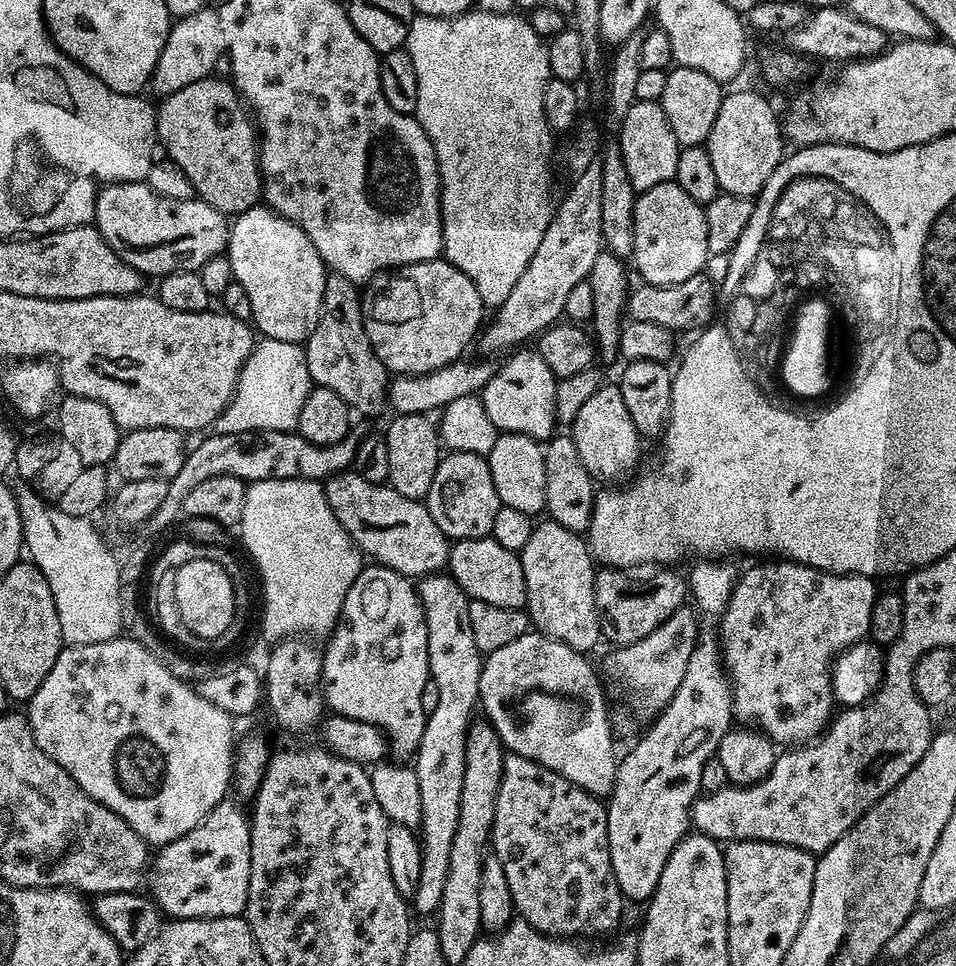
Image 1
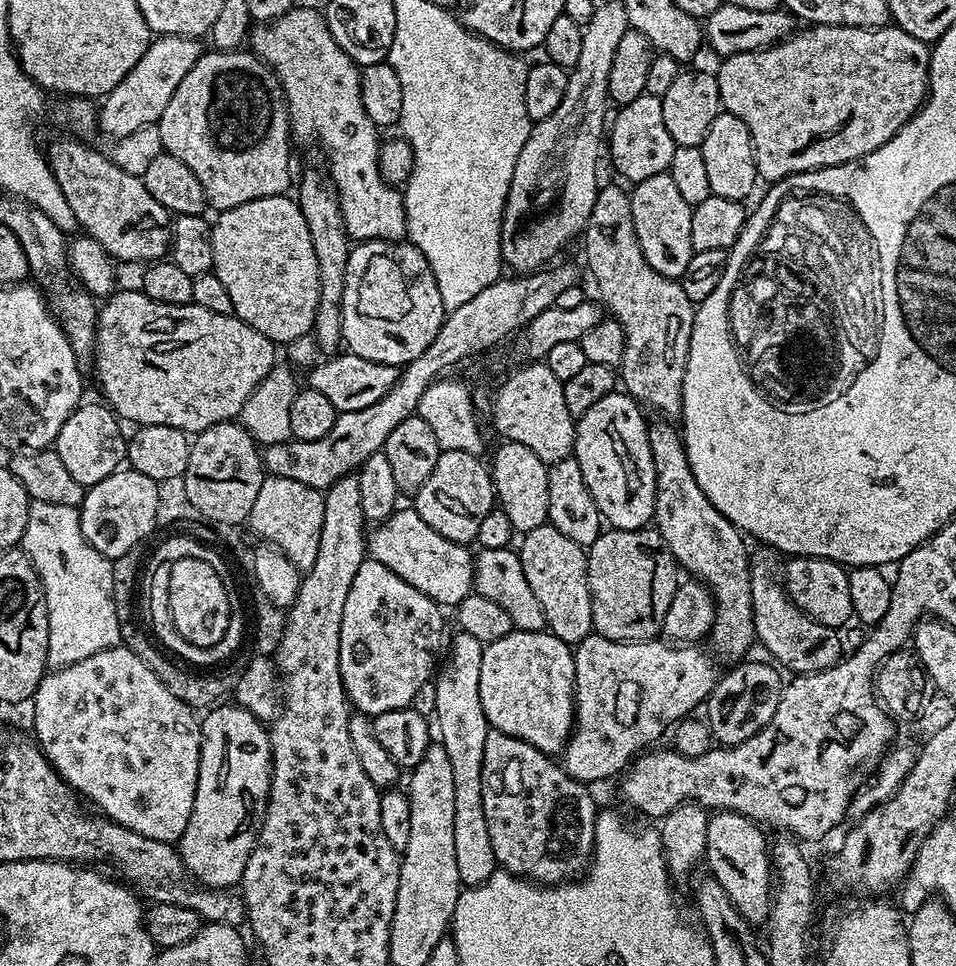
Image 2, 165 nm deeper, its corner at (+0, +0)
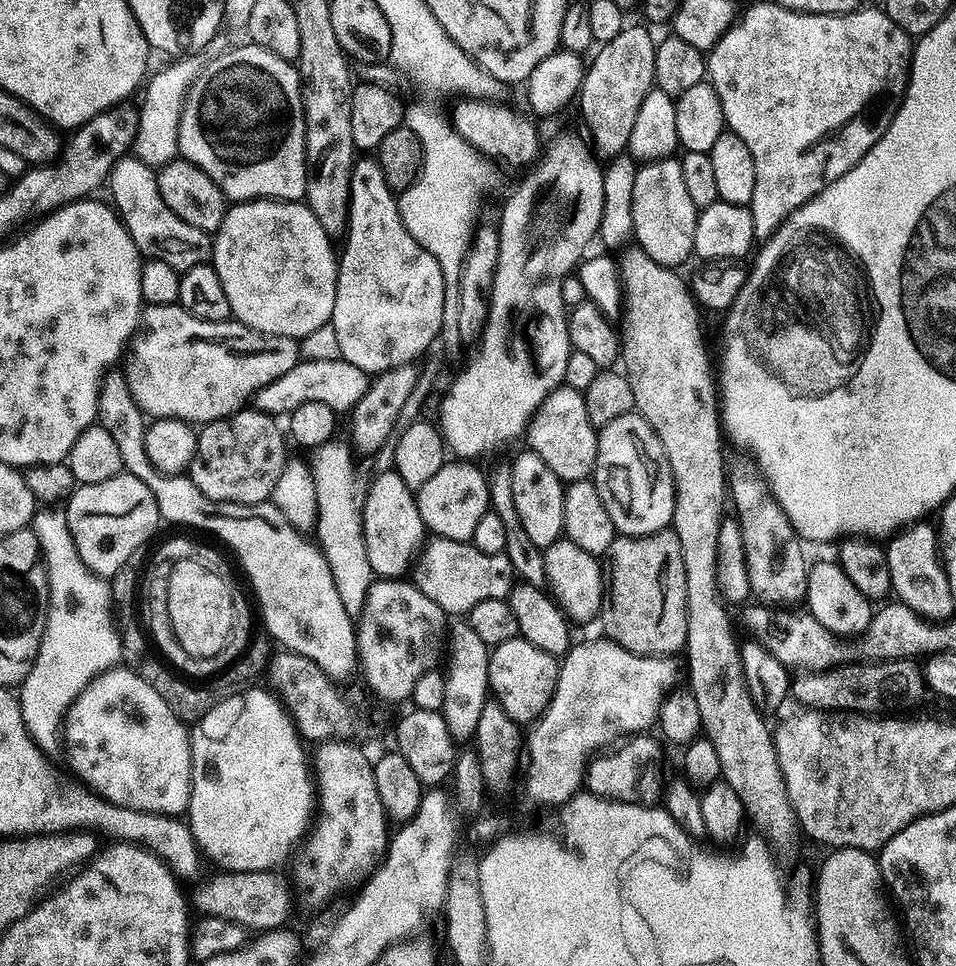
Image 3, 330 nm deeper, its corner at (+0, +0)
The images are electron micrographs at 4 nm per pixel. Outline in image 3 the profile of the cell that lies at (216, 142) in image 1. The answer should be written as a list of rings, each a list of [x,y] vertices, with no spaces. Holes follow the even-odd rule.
[[[251,42],[229,48],[232,49],[214,57],[201,72],[199,69],[188,88],[180,115],[179,155],[201,168],[229,201],[303,201],[308,186],[308,165],[304,155],[304,103],[299,71],[289,61],[278,58],[278,54]]]

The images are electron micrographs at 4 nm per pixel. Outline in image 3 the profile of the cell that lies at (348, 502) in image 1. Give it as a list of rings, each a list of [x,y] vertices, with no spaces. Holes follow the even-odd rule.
[[[441,536],[429,539],[421,547],[410,572],[416,588],[426,594],[445,614],[467,614],[478,602],[490,598],[505,599],[512,590],[514,571],[504,554],[482,554],[471,542],[447,540]]]

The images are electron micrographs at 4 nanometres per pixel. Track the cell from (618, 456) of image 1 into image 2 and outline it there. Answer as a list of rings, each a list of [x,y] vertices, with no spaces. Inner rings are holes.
[[[617,390],[612,392],[606,398],[602,398],[602,402],[596,402],[590,410],[586,410],[586,414],[579,417],[576,426],[576,446],[574,449],[574,459],[582,466],[582,478],[586,482],[586,486],[590,490],[590,494],[594,498],[594,502],[598,506],[601,517],[605,521],[608,520],[613,529],[616,530],[638,530],[639,528],[648,528],[653,523],[656,514],[656,459],[651,450],[651,442],[648,437],[649,421],[644,421],[645,409],[641,407],[637,401],[623,391]]]

